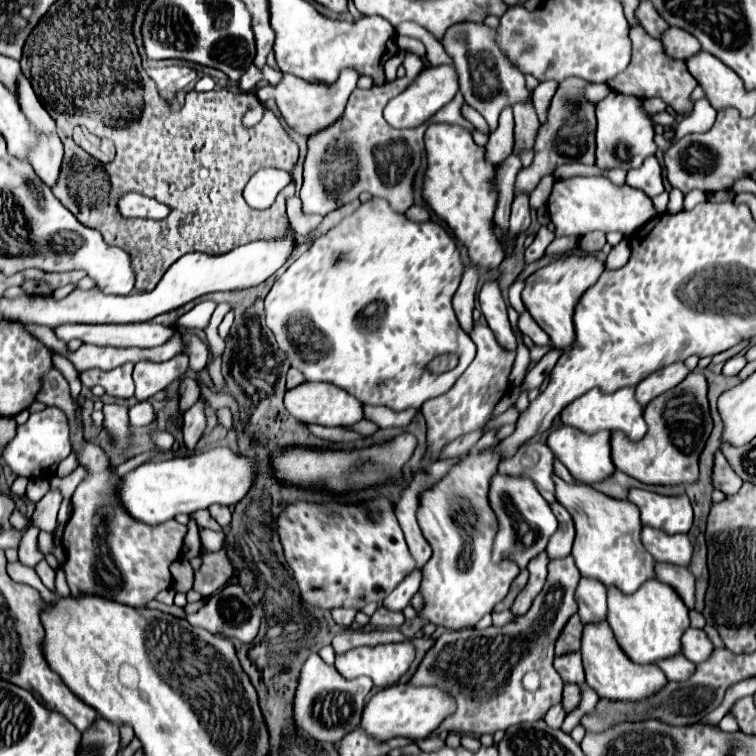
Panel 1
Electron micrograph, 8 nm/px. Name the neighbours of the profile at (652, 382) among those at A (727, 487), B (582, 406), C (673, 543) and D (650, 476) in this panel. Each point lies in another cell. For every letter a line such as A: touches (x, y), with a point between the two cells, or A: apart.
A: apart
B: touches (636, 399)
C: apart
D: touches (667, 390)

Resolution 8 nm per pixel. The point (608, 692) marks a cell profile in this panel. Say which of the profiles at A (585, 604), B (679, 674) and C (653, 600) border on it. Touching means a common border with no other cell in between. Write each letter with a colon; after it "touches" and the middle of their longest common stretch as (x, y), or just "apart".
A: touches (595, 624)
B: touches (663, 671)
C: touches (623, 650)

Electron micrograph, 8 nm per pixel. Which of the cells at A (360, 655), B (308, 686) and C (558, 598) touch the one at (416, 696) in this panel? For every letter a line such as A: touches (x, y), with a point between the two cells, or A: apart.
A: touches (387, 686)
B: touches (364, 707)
C: touches (445, 689)

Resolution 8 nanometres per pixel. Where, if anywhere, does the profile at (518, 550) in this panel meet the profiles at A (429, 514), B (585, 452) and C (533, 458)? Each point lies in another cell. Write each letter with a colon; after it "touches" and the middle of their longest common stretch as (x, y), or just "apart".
A: touches (498, 529)
B: apart
C: touches (531, 479)

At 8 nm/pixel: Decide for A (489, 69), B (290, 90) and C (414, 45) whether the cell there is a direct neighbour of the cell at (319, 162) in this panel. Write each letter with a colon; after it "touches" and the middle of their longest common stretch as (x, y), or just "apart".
A: touches (462, 96)
B: touches (337, 118)
C: touches (416, 54)

